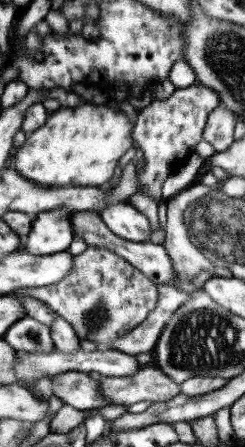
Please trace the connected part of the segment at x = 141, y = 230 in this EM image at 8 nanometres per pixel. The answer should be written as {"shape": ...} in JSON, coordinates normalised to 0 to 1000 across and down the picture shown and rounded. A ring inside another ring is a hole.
{"shape":[[[453,454],[400,481],[437,512],[535,541],[600,544],[616,530],[616,503],[592,481],[567,477],[539,461],[502,454]]]}

